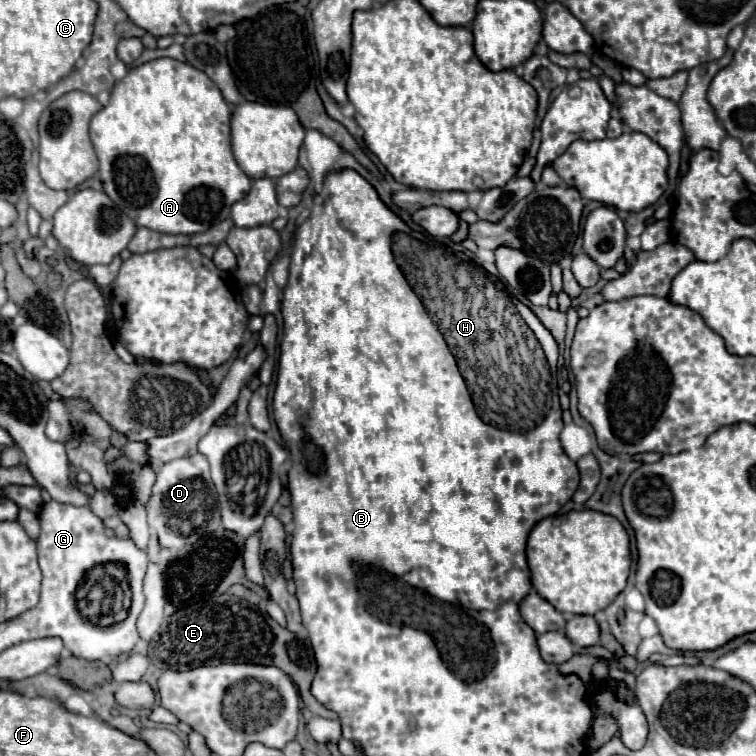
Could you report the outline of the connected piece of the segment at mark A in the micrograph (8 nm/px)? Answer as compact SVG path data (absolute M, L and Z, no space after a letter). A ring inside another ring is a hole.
M158 58L146 64L140 64L136 68L132 68L124 80L120 80L112 94L110 94L110 102L108 106L104 106L90 122L90 140L92 146L96 150L98 162L100 162L100 170L98 170L98 178L104 184L104 192L108 194L108 198L122 210L126 212L130 218L134 218L134 222L138 226L156 230L156 232L164 232L164 234L198 234L198 232L206 232L212 224L222 222L230 216L230 208L234 202L242 200L248 190L250 190L250 178L240 170L240 166L234 160L232 148L230 148L230 106L226 104L226 100L222 98L220 90L216 88L216 84L198 68L192 68L186 62L178 62L174 58Z

